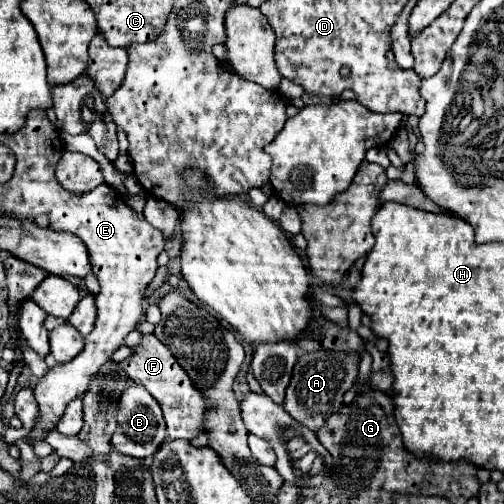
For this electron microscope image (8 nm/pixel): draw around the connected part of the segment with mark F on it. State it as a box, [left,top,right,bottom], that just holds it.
[120,333,206,441]

